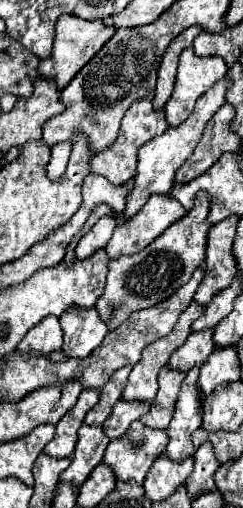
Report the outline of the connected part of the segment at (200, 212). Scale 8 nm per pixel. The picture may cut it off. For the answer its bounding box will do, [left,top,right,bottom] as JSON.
[95,192,211,330]

